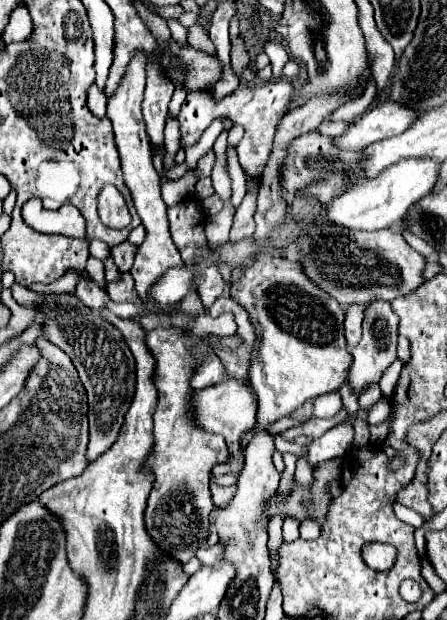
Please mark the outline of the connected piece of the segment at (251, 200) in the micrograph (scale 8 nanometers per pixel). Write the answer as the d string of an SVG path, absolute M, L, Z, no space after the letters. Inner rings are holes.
M246 195L234 215L234 223L230 229L232 243L248 239L248 235L254 233L254 211L256 211L256 195Z

